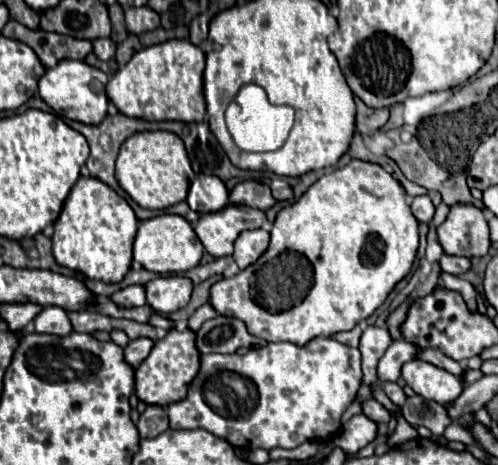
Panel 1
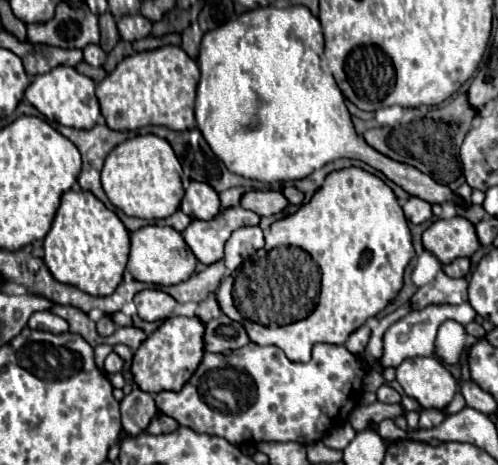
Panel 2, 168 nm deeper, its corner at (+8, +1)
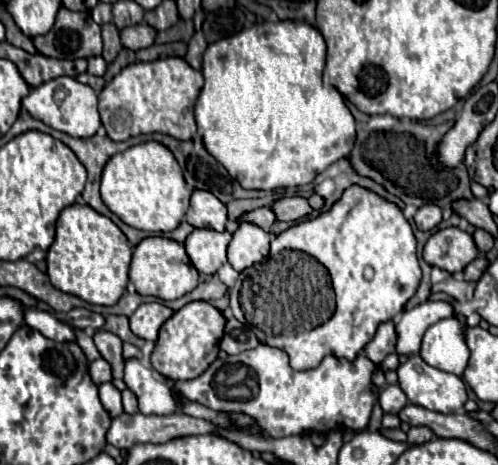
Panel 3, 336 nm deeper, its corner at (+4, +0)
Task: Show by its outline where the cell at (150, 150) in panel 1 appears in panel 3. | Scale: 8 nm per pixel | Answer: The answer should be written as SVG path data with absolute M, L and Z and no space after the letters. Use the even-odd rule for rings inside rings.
M160 142L132 146L108 160L100 186L102 202L124 224L144 232L172 232L184 220L192 191L186 188L182 168Z

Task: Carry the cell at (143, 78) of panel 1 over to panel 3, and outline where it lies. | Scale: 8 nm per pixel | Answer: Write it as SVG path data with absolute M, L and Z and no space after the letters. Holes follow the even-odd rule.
M182 58L130 64L114 76L114 80L108 82L98 96L102 126L114 142L152 132L162 132L176 140L192 140L196 136L194 102L202 90L202 84L202 74L188 66Z

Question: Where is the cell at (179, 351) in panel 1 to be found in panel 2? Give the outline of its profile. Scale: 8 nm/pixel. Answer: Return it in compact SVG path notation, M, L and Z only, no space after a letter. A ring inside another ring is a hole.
M170 317L166 319L134 353L132 357L132 377L134 385L146 393L160 391L180 391L182 385L192 377L202 359L202 333L204 325L198 317Z

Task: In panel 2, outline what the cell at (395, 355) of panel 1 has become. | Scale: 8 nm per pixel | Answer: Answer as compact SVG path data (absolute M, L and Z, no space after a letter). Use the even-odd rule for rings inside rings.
M462 303L462 305L430 305L422 311L412 311L406 317L402 317L398 323L390 325L388 331L384 333L384 351L380 357L380 365L382 369L388 367L398 367L404 359L412 359L412 357L432 357L434 355L434 343L436 343L436 333L438 327L446 321L458 321L462 325L470 323L476 317L476 311L472 309L472 305Z

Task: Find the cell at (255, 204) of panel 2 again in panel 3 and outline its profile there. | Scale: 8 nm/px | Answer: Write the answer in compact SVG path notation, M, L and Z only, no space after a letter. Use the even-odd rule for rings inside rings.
M282 198L278 202L274 202L274 212L278 216L278 220L284 222L296 222L308 214L312 214L312 206L308 204L306 198Z

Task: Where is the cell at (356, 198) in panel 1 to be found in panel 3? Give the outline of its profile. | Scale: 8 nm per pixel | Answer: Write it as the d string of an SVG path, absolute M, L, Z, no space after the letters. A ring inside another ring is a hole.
M350 186L330 212L296 224L276 236L268 258L240 274L234 286L236 298L230 296L230 302L234 316L250 324L262 344L282 348L290 356L294 370L310 370L330 354L356 360L374 338L378 326L404 310L406 302L416 294L420 280L416 238L402 210L366 188Z

